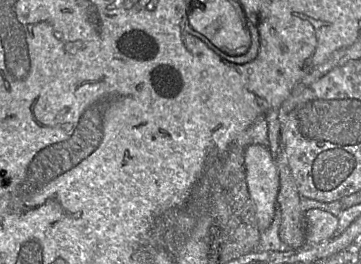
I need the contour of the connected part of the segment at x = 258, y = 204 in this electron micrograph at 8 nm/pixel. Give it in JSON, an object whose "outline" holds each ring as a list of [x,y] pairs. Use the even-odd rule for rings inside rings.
{"outline":[[[251,145],[245,150],[246,182],[255,206],[259,232],[272,223],[279,191],[279,173],[269,147]]]}

